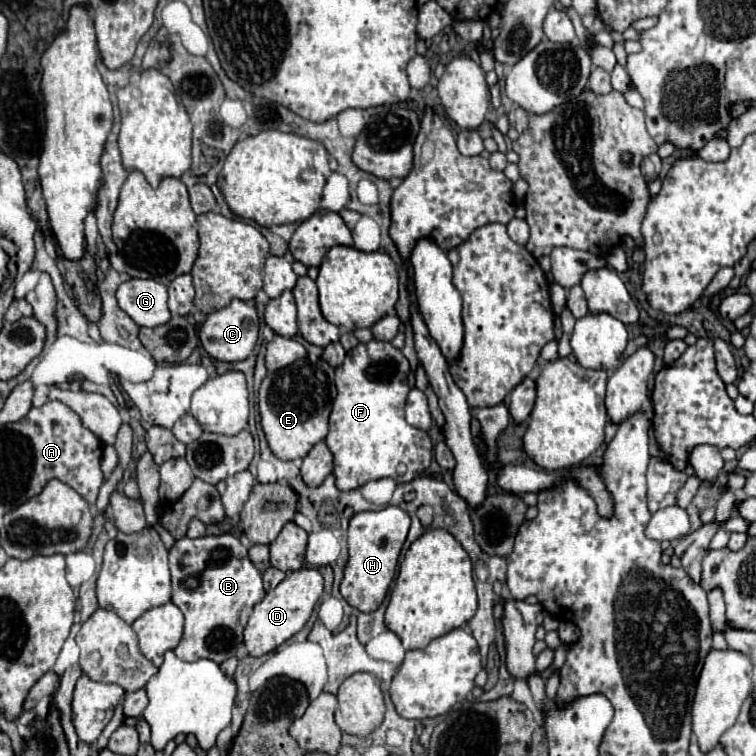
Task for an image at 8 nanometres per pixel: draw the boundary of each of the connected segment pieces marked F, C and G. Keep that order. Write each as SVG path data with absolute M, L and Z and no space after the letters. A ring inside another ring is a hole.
M380 340L358 344L356 348L346 352L344 364L336 368L338 396L332 406L330 432L326 436L326 444L334 456L334 476L336 476L336 488L340 492L356 490L362 484L370 480L380 480L380 478L392 478L398 484L410 482L430 466L432 440L428 432L422 432L404 420L404 404L410 392L408 372L410 372L410 366L404 354L398 348L394 348L390 342L380 342ZM398 464L406 466L406 472L402 476L396 474Z
M232 300L226 308L216 310L206 316L202 328L200 328L200 342L204 350L214 358L222 362L238 362L250 356L258 340L258 314L254 304Z
M132 278L122 282L116 292L120 308L138 324L146 328L156 328L170 320L170 310L166 306L166 286L156 280Z

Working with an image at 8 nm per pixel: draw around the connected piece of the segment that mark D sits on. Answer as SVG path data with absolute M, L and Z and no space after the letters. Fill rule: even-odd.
M300 568L290 572L274 590L268 590L264 600L254 606L254 612L244 630L244 646L250 656L264 656L292 638L308 622L318 598L322 596L324 580L316 568Z

